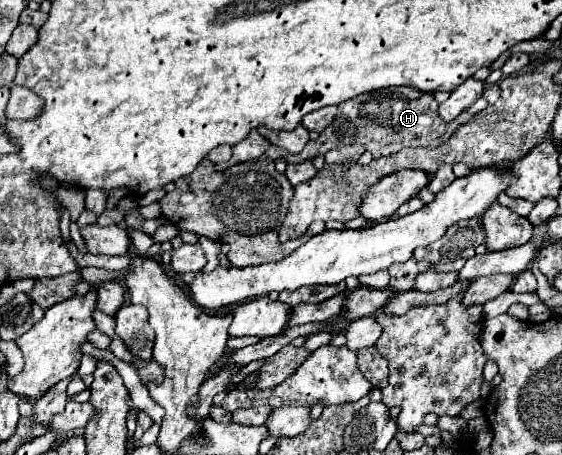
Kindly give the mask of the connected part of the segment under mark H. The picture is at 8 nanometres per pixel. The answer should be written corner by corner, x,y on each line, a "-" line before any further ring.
392,86
392,88
382,88
382,90
360,94
352,100
338,104
338,114
336,114
334,122
320,132
318,140
310,140
302,152
288,154
286,150
280,150
278,146
270,146
266,150
266,156
272,160
284,158
286,162
294,164
294,162
312,160
314,156
326,154
332,148
342,148
342,146
350,146
350,144
362,144
376,158
396,154
402,148
414,148
414,146
438,148
444,142
448,142
452,132
460,124
468,122
470,116
472,114
466,110
456,120
442,122
442,118
438,116
438,102
434,100
432,94
420,92
420,90
408,88
408,86

